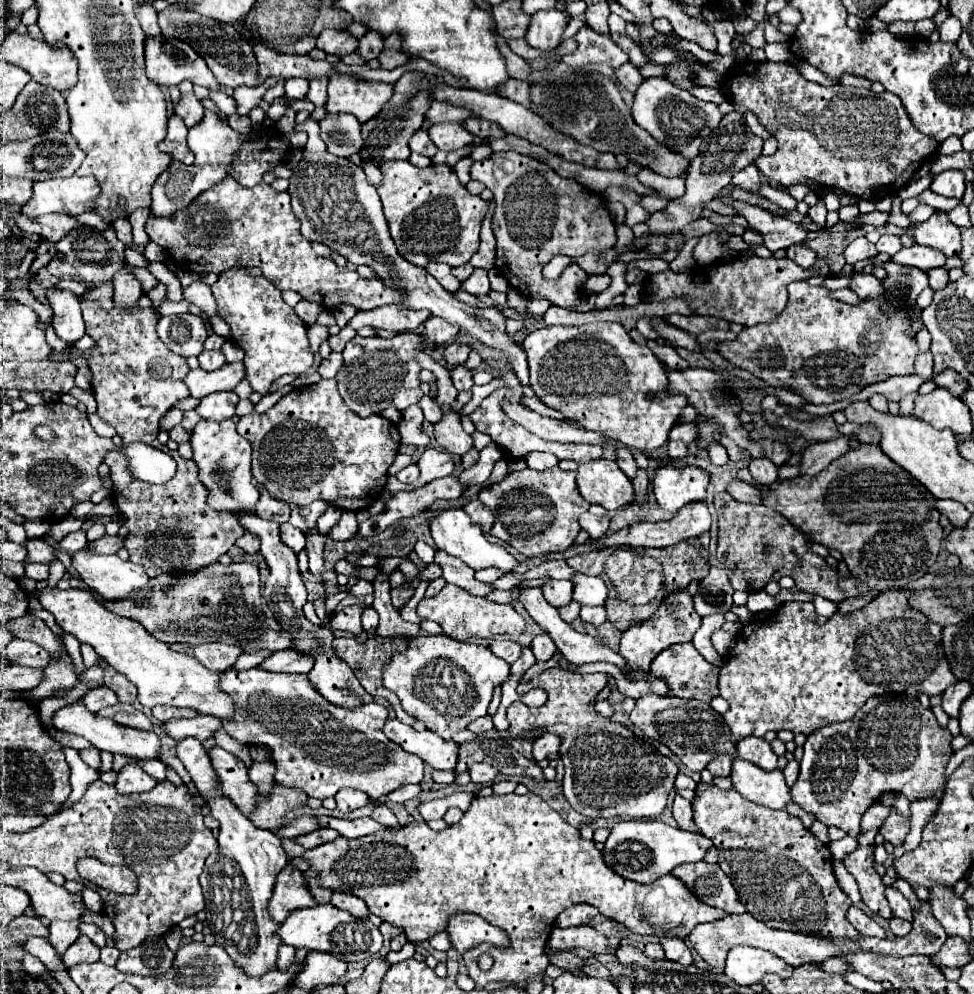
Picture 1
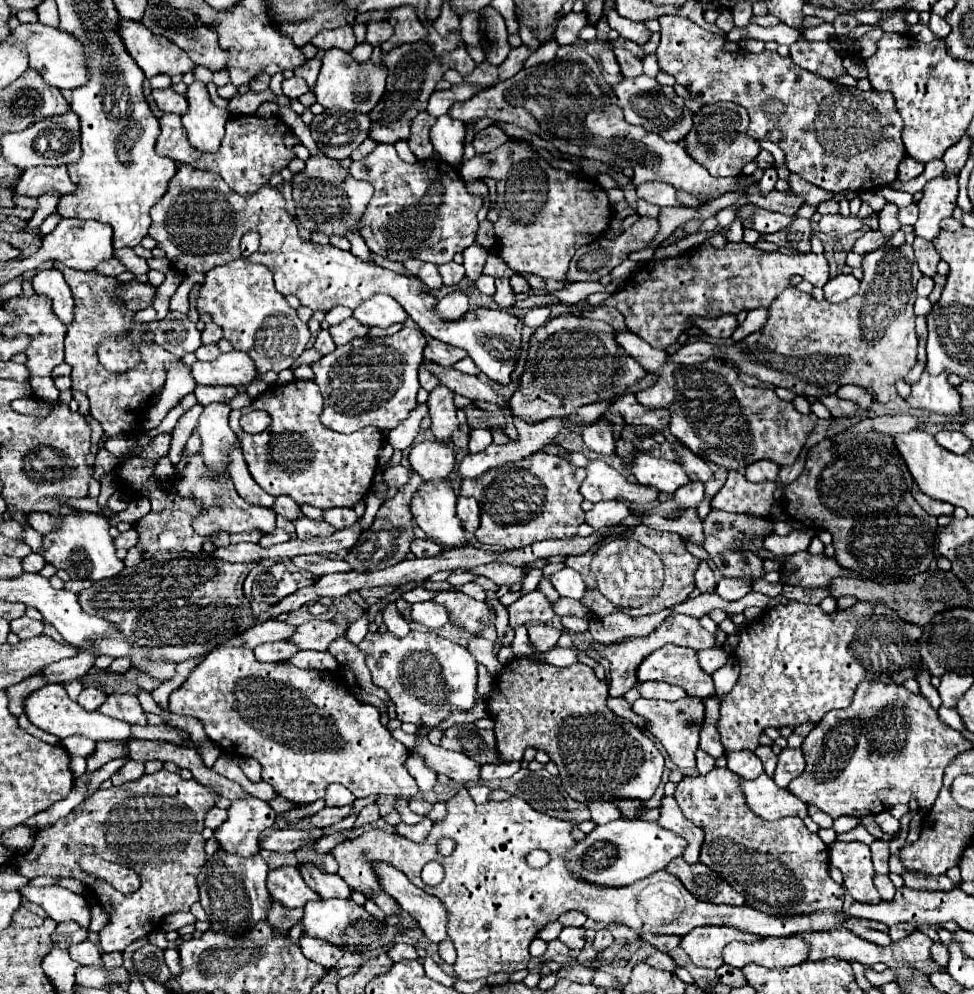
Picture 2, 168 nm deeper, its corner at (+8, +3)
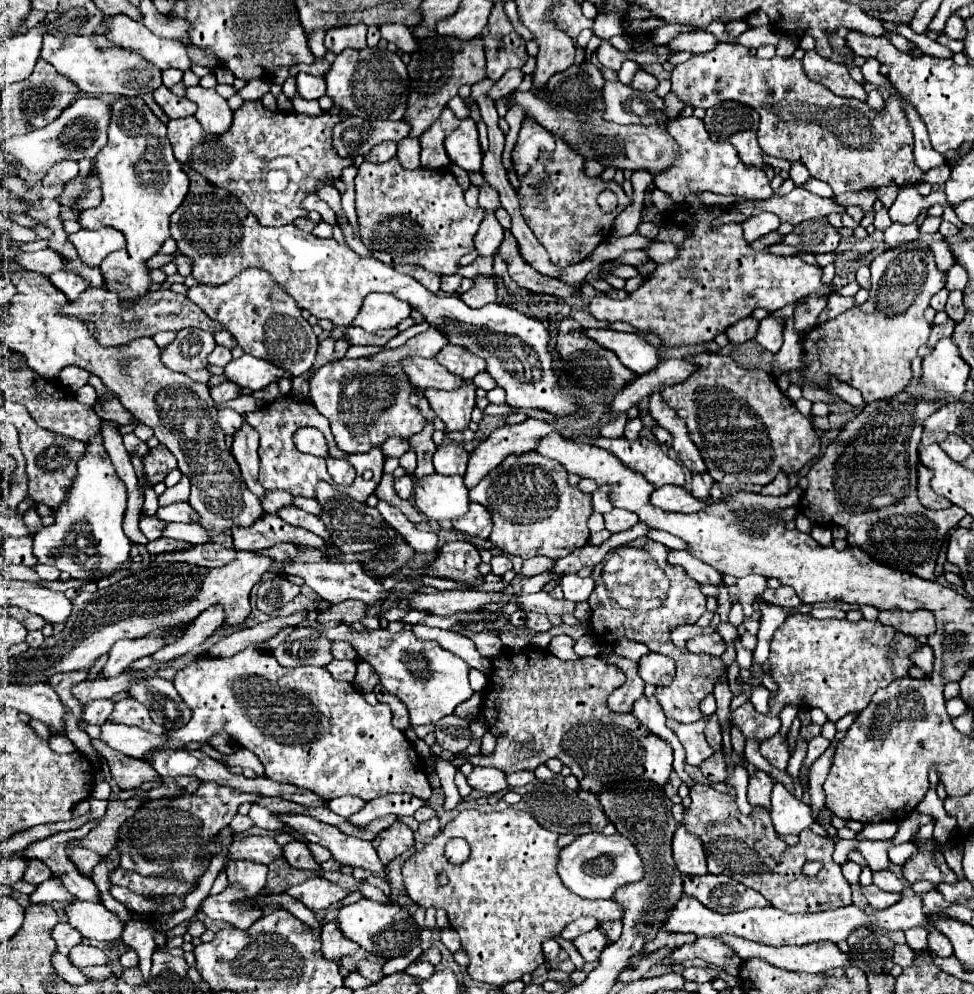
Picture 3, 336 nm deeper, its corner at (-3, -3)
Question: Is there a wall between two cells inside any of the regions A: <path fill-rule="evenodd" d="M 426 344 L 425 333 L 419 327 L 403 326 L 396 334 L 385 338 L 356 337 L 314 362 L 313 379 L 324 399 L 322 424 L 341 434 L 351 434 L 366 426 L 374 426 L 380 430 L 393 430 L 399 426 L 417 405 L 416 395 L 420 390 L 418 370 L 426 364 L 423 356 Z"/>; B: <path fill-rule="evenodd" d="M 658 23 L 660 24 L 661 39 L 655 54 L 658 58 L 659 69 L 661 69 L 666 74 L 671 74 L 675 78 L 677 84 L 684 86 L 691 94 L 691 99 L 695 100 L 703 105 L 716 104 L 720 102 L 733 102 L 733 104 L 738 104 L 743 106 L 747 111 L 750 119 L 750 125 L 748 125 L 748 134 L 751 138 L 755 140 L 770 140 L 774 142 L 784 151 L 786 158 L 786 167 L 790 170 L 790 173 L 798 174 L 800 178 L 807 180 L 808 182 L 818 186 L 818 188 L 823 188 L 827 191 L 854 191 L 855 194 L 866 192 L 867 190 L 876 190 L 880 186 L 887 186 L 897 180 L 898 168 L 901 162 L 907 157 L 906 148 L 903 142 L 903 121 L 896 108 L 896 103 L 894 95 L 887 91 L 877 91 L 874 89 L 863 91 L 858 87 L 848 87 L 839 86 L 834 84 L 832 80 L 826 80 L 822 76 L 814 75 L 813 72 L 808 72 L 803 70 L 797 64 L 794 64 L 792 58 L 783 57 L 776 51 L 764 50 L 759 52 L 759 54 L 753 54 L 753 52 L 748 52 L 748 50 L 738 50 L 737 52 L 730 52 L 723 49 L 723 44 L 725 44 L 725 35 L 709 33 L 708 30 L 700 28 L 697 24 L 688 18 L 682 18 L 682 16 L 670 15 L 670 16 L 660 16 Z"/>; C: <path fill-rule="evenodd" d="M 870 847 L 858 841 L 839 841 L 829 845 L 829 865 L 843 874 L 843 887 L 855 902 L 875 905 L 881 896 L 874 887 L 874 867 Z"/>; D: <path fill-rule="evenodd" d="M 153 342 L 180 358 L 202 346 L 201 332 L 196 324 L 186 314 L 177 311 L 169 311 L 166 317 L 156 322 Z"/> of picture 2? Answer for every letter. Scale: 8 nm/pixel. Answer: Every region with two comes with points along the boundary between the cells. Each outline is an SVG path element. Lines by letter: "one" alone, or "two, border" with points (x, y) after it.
A: one
B: one
C: one
D: one

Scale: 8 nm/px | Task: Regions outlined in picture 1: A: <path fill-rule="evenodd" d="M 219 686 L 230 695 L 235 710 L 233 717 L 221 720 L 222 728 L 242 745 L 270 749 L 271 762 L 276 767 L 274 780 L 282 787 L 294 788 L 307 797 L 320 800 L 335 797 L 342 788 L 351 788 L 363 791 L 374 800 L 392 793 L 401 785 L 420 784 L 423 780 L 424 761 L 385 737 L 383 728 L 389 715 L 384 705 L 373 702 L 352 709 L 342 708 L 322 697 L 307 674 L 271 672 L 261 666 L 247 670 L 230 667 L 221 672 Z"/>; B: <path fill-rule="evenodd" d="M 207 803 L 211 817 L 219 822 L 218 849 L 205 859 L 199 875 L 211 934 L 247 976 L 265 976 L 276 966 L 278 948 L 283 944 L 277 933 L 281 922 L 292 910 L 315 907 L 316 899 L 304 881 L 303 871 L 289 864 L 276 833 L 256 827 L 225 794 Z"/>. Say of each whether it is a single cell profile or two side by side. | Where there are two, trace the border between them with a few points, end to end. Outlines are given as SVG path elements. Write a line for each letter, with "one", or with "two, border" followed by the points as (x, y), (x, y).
A: one
B: two, border (288, 864), (277, 873), (273, 890), (266, 906), (269, 916), (273, 920), (280, 922)

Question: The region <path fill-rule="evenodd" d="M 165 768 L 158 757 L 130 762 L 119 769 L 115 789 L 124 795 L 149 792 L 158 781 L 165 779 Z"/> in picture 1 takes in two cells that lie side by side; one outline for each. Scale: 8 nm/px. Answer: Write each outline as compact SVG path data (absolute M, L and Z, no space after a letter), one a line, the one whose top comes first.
M158 757L154 759L137 760L137 764L145 773L148 773L150 776L154 776L154 779L157 779L157 781L165 779L166 766Z
M137 762L126 764L123 769L119 769L117 775L118 780L115 783L115 789L124 795L149 792L158 783L154 776L145 773Z

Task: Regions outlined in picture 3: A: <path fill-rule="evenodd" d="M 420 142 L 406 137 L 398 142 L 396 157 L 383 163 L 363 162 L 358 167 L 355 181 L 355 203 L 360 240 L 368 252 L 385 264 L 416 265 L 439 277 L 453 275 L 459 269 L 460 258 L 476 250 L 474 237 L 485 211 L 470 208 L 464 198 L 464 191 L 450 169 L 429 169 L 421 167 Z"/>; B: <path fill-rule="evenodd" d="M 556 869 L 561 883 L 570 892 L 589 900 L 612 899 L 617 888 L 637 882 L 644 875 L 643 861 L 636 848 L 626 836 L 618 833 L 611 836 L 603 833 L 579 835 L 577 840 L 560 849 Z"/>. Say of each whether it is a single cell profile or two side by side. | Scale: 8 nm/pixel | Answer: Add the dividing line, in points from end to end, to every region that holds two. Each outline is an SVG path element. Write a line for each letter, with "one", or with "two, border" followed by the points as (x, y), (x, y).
A: two, border (396, 156), (396, 160), (403, 167), (420, 167)
B: one

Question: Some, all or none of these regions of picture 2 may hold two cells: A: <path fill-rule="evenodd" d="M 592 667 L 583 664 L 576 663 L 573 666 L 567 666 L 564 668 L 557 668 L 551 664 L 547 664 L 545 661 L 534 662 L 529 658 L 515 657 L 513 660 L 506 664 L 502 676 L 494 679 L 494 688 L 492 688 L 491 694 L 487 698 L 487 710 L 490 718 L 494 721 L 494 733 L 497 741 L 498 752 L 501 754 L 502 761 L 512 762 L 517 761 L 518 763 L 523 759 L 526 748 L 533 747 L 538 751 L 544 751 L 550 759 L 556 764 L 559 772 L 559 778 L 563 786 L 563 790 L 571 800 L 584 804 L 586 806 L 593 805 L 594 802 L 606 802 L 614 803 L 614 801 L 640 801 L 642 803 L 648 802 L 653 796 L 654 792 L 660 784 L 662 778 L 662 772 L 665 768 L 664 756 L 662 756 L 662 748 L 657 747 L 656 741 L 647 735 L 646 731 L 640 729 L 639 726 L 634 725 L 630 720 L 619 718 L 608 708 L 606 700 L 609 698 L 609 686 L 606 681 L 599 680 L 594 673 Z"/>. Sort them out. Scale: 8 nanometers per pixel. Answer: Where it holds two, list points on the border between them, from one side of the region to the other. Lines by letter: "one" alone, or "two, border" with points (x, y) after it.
A: one

